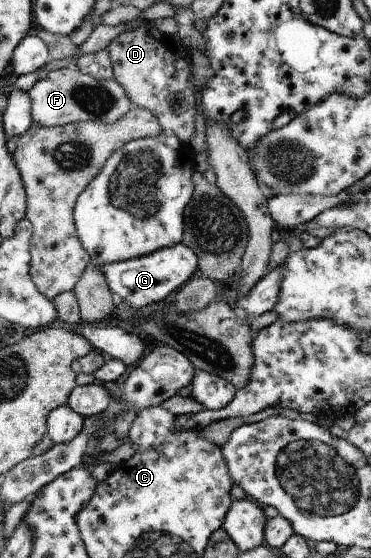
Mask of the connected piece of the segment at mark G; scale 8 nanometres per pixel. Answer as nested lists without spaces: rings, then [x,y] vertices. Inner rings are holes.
[[[182,243],[159,249],[158,252],[137,257],[135,260],[119,261],[117,264],[106,264],[101,267],[100,271],[106,277],[108,287],[116,300],[140,308],[166,300],[199,274],[198,254]]]

